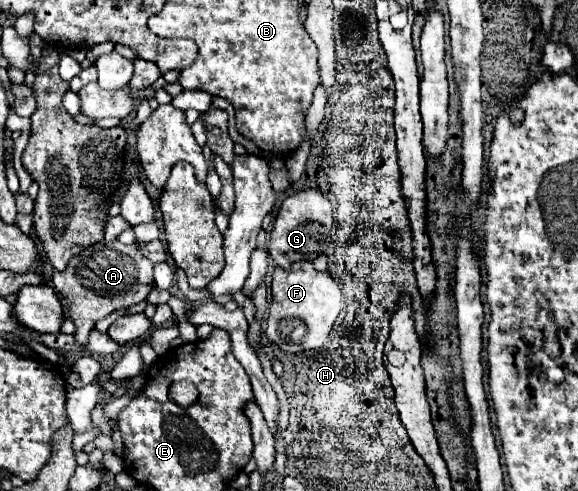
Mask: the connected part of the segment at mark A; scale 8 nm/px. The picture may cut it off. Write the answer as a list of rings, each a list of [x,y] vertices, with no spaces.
[[[118,240],[98,242],[88,246],[80,256],[74,256],[64,272],[54,272],[52,284],[62,296],[68,316],[76,322],[76,340],[86,342],[96,320],[106,318],[114,310],[126,310],[148,298],[154,288],[152,262],[144,258],[136,244],[126,246]]]

